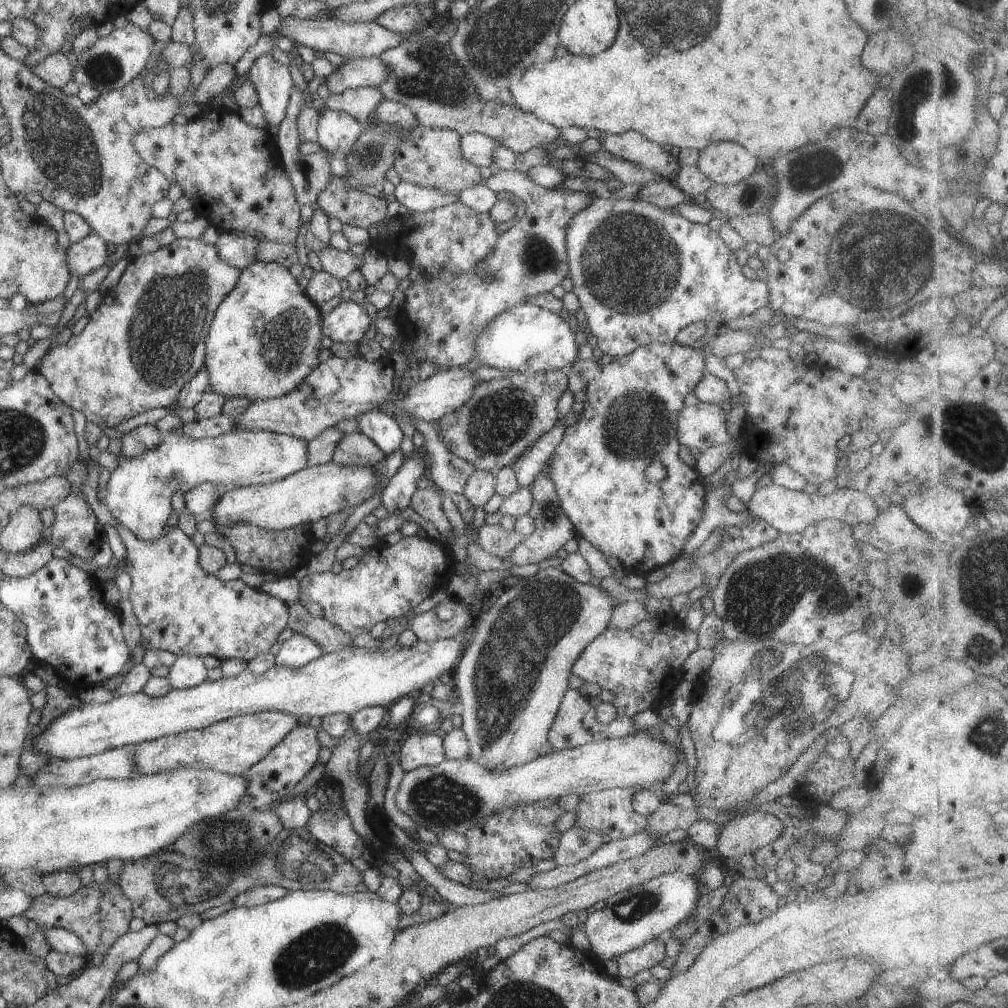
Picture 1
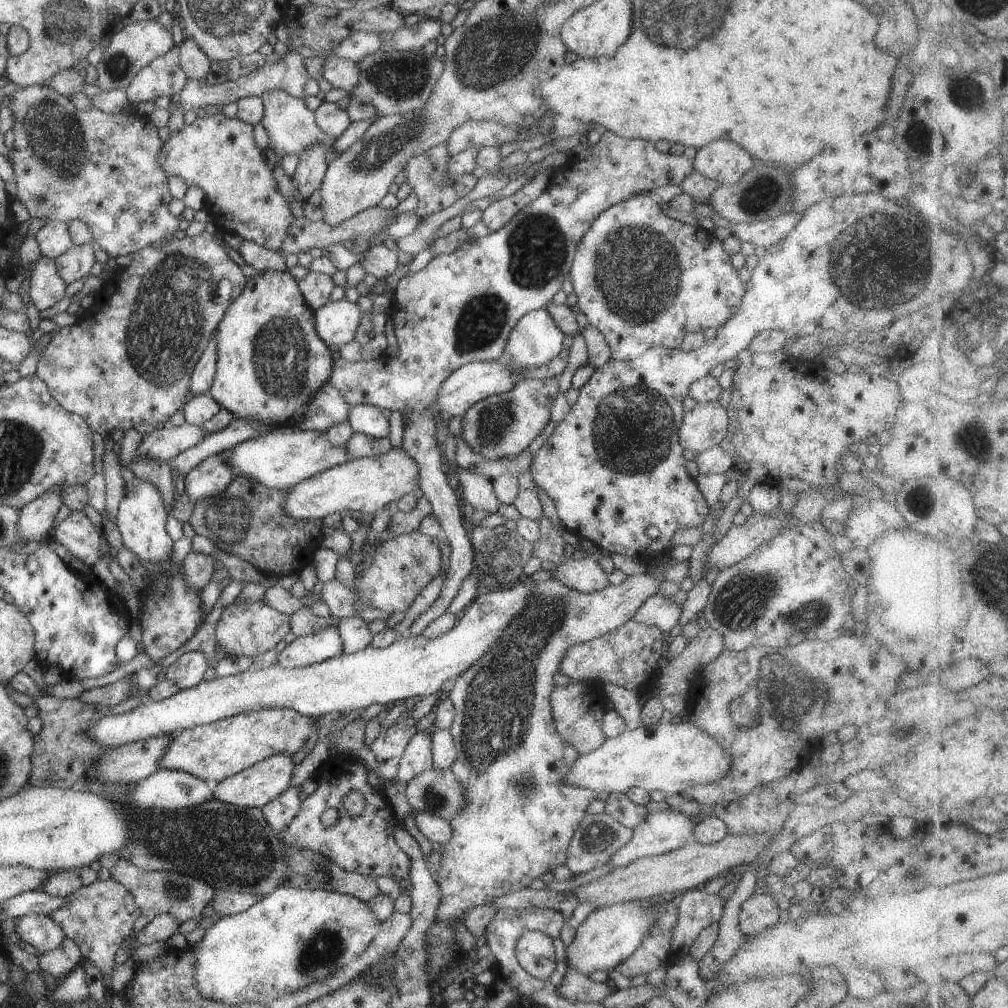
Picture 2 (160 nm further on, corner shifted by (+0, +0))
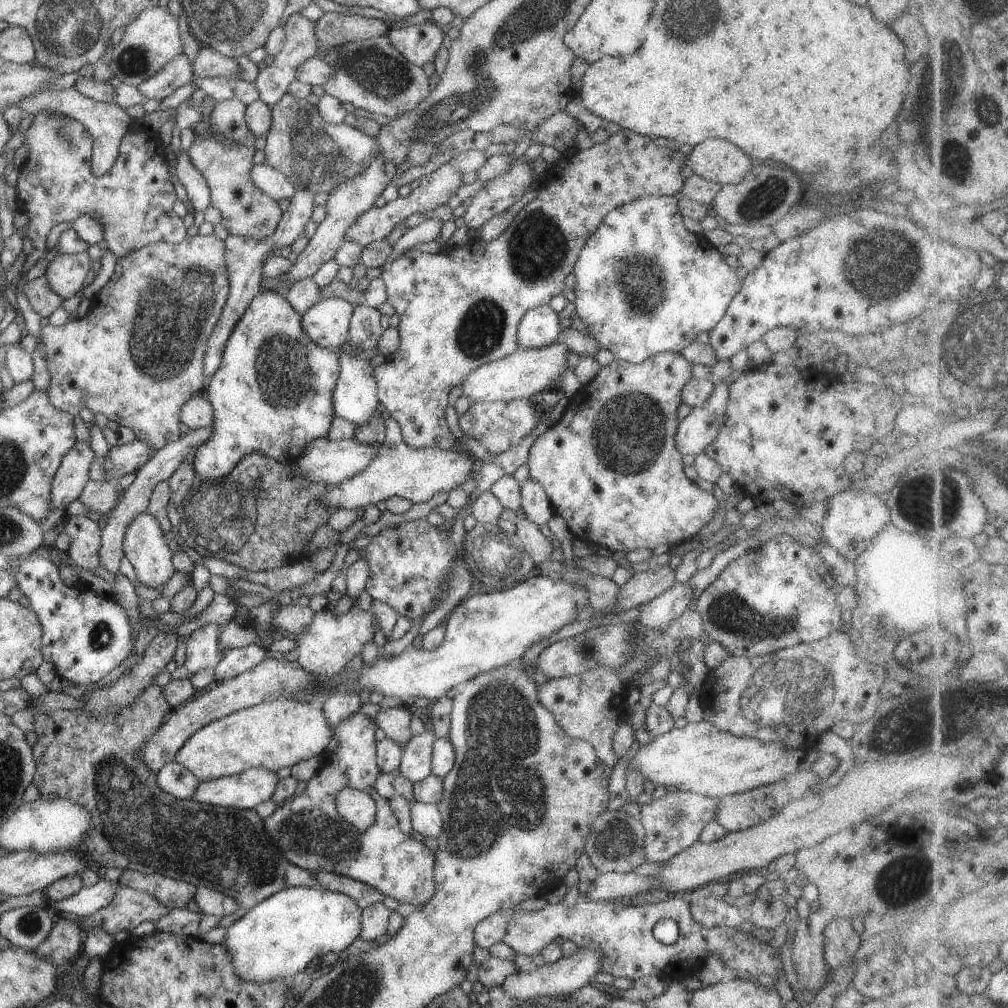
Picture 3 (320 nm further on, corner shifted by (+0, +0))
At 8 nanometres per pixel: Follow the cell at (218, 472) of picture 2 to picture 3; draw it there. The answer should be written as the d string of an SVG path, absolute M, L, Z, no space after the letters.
M261 289L251 299L251 302L248 302L242 317L235 323L229 338L225 341L217 370L208 378L207 387L201 393L212 406L214 419L211 426L211 434L196 448L194 454L192 467L196 481L207 479L212 482L224 477L239 462L243 455L251 453L259 453L263 457L283 462L298 455L313 439L325 437L328 433L330 422L334 416L332 413L332 390L337 382L339 372L338 356L335 351L320 347L311 342L309 337L303 332L301 319L301 315L293 310L293 307L286 301L282 292L275 293Z

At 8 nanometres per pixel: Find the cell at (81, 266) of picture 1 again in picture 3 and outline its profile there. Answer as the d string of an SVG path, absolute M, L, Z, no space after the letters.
M86 251L74 255L57 253L44 270L48 287L62 299L69 298L84 285L90 262Z

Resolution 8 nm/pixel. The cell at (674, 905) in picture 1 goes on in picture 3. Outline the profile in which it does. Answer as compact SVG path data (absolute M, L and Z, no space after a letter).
M579 948L573 955L561 957L554 963L531 969L530 971L515 971L507 975L500 984L501 990L515 998L526 1001L535 996L568 995L575 990L589 984L593 976L599 971L600 953L594 949Z

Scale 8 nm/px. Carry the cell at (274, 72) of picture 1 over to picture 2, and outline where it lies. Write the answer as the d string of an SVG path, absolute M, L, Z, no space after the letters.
M282 89L265 92L260 97L263 105L263 116L260 123L266 130L269 139L267 148L271 148L277 157L282 158L285 154L299 156L305 149L319 141L327 146L327 162L337 158L337 156L329 154L329 146L333 144L334 138L322 133L322 130L316 125L314 112L305 107L303 99L292 97Z

